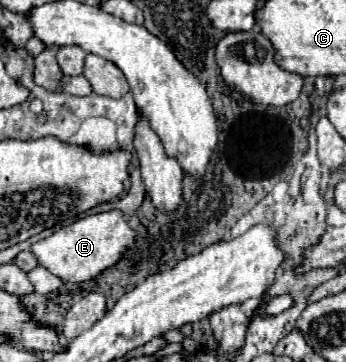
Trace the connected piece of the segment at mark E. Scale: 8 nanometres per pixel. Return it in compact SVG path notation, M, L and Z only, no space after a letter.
M108 210L102 214L92 214L86 218L80 218L60 230L56 230L52 236L38 240L32 244L32 254L36 256L38 264L48 268L54 276L58 276L64 282L86 282L112 264L116 264L122 254L134 244L136 232L126 224L120 210Z

